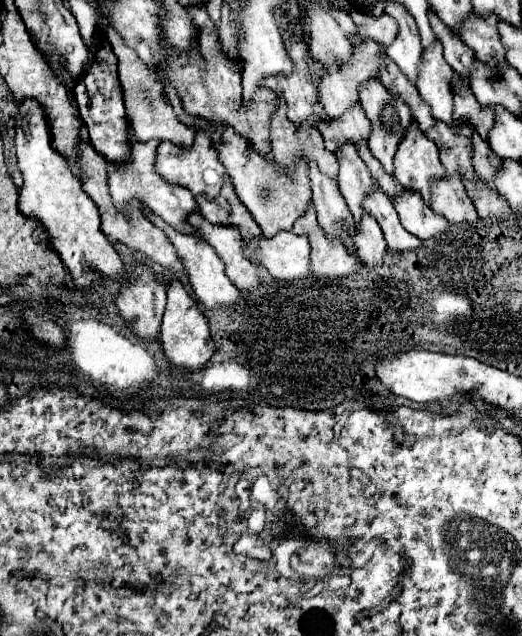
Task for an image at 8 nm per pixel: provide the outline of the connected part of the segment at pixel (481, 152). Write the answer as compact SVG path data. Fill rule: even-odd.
M473 132L473 166L475 174L485 182L489 188L493 188L493 178L501 170L503 160L499 160L493 150L489 148L487 140L483 140L477 132Z

